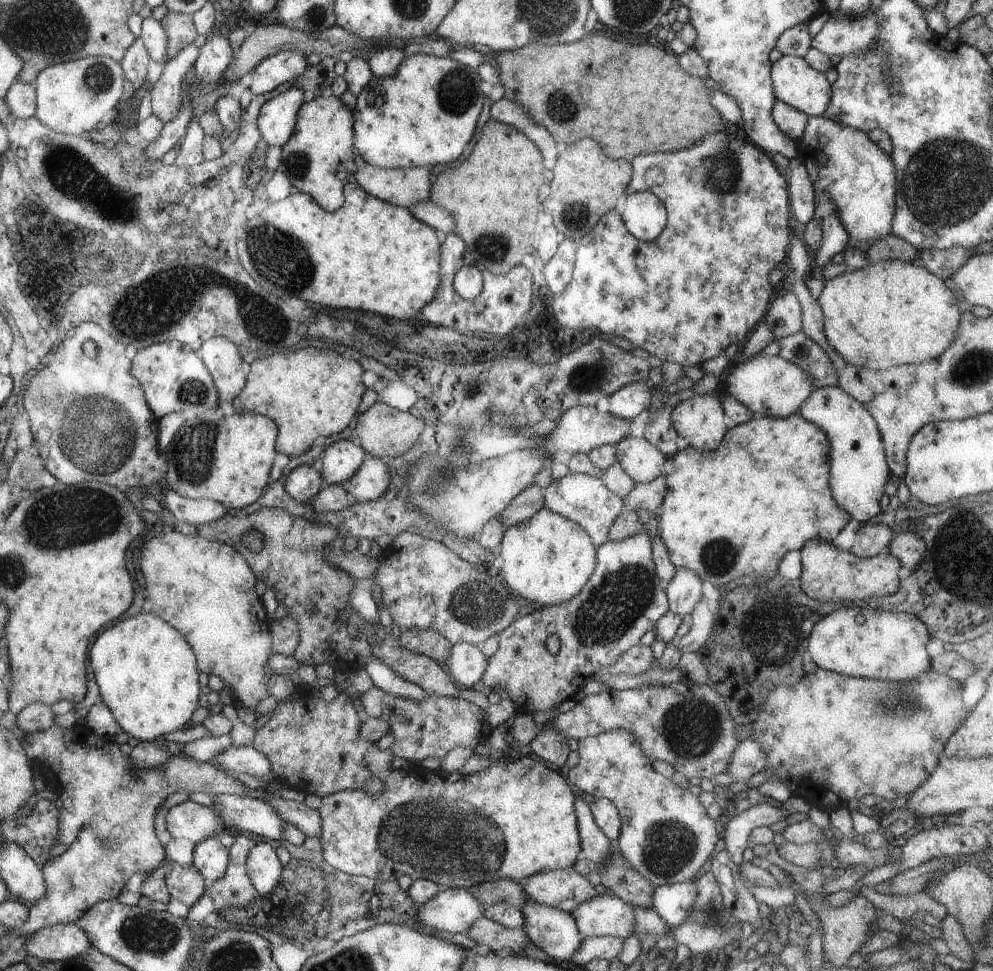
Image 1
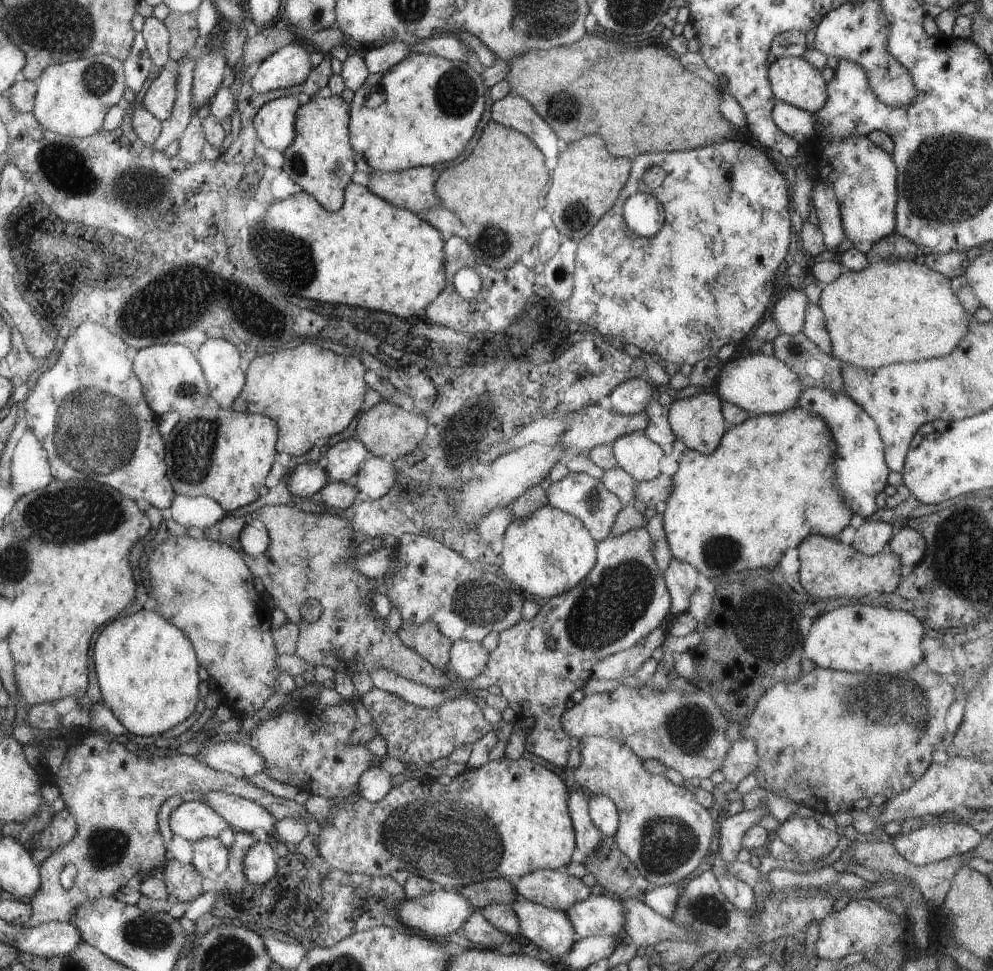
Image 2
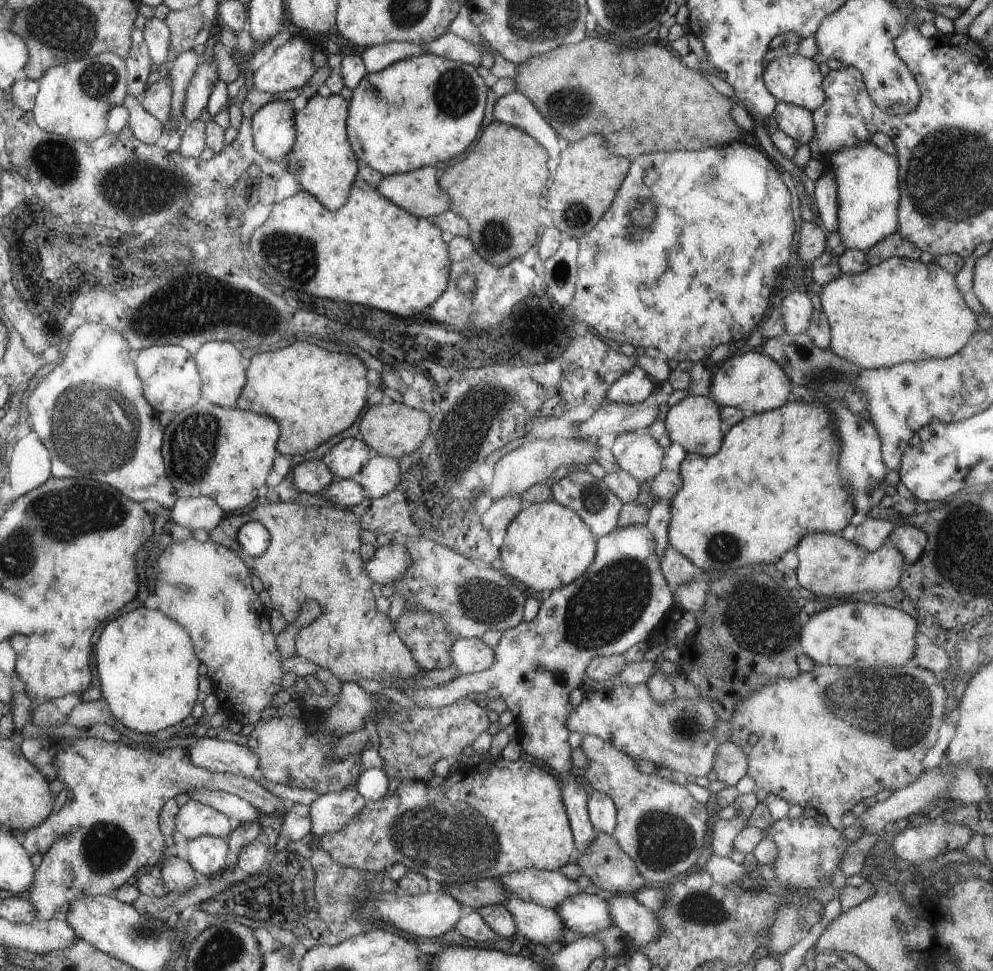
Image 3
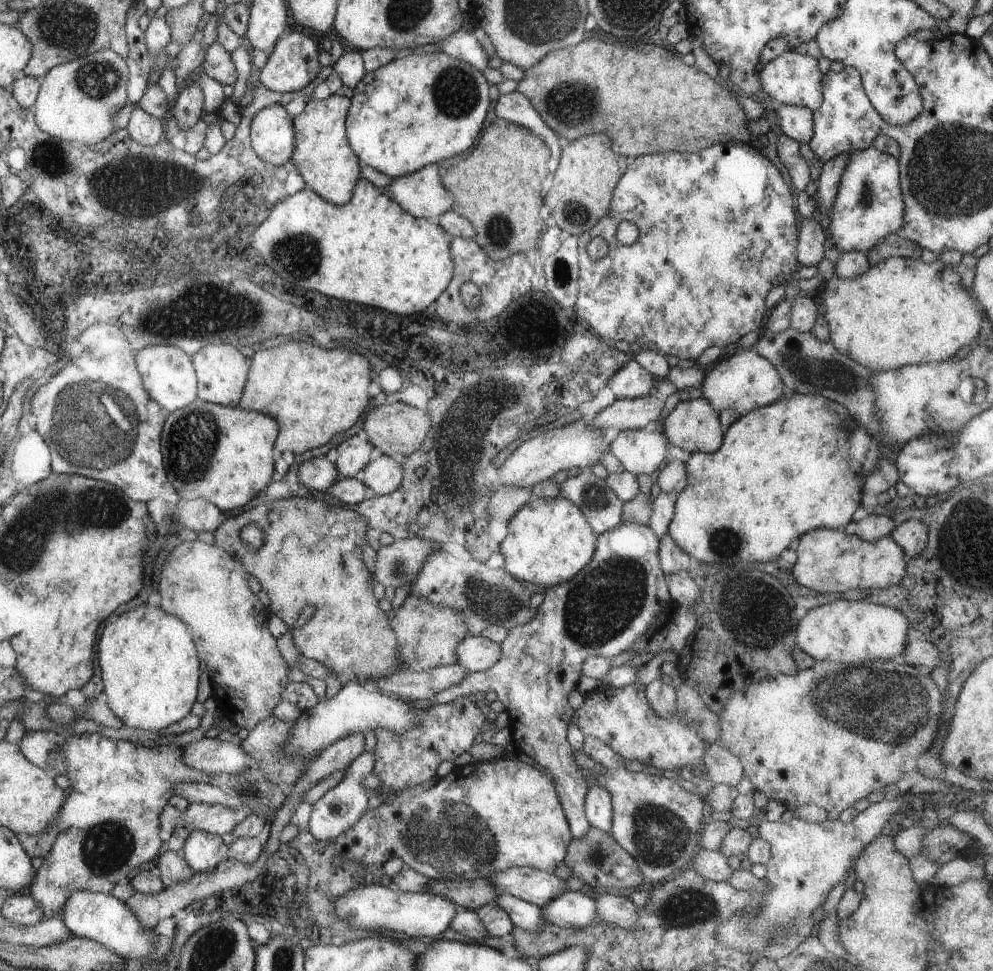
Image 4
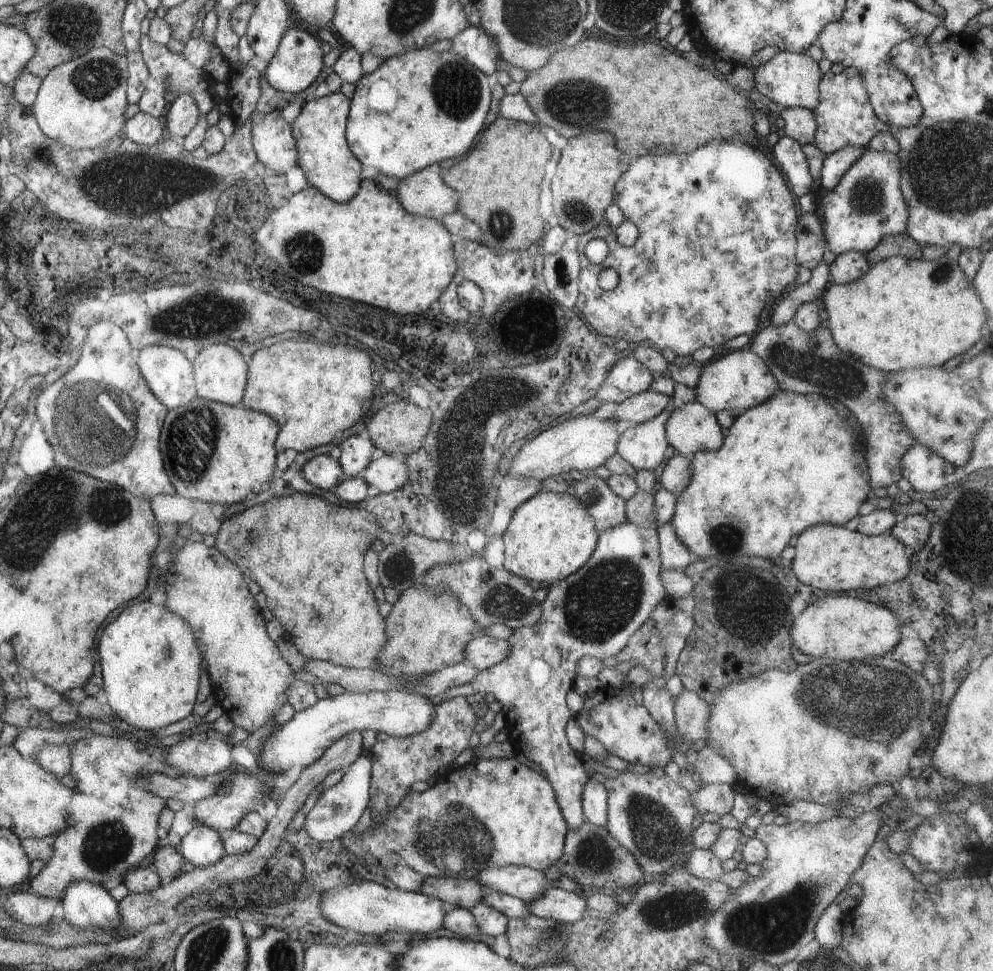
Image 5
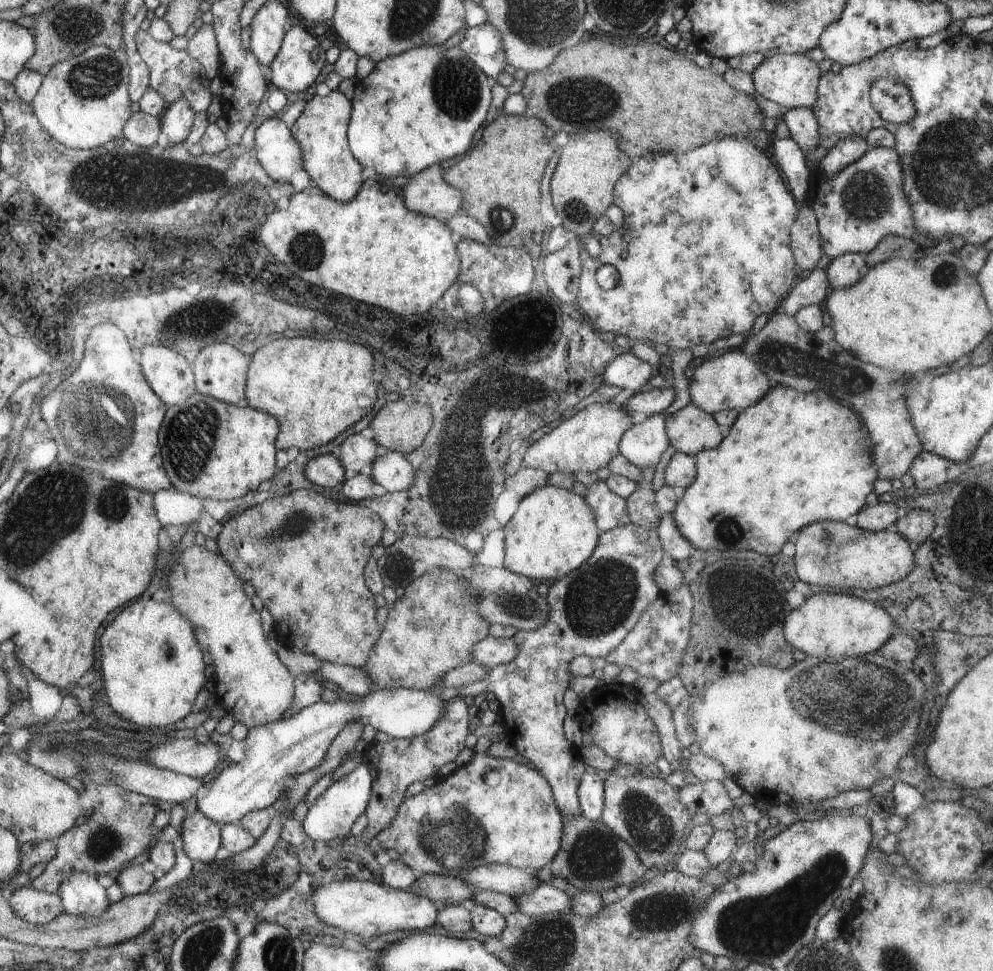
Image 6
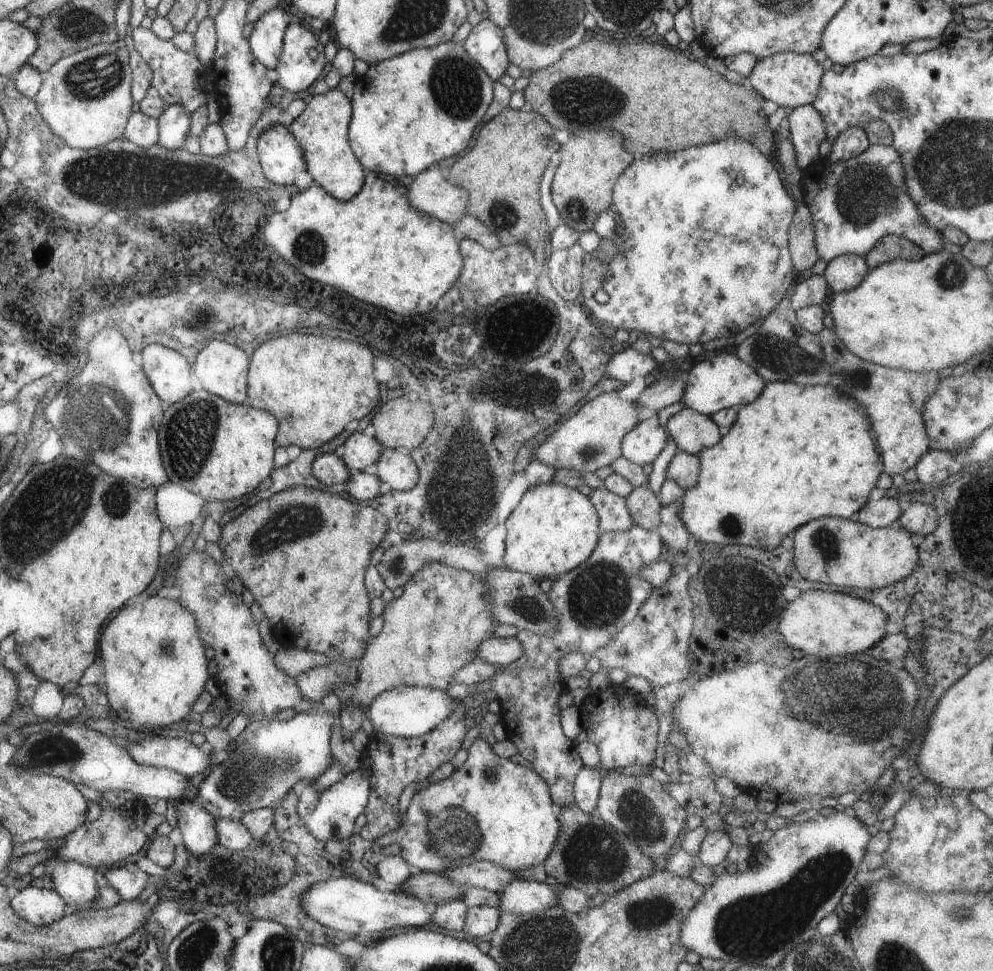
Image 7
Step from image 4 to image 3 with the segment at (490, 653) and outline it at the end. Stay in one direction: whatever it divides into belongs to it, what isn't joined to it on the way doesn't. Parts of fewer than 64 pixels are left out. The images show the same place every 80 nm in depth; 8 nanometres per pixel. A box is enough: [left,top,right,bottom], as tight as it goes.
[452,637,494,675]

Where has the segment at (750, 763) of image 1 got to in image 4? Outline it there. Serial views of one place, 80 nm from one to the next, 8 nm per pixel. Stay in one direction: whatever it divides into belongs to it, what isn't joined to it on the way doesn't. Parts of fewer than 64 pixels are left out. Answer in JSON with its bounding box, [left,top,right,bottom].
[702,743,744,787]

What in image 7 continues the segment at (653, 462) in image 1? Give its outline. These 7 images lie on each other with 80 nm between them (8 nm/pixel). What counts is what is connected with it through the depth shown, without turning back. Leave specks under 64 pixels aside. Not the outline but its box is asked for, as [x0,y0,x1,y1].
[621,418,668,466]

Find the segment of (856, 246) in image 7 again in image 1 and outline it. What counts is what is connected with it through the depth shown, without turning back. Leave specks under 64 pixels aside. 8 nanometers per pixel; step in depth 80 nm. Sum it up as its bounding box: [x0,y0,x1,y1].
[798,116,897,242]

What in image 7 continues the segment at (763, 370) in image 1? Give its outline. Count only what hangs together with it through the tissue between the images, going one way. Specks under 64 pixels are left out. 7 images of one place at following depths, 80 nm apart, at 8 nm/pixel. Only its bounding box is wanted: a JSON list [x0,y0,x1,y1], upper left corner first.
[680,352,767,416]

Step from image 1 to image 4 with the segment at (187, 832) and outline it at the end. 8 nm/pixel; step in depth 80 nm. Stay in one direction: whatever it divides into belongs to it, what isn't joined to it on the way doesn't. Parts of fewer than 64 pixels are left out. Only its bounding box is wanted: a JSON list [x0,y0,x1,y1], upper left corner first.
[184,803,236,837]

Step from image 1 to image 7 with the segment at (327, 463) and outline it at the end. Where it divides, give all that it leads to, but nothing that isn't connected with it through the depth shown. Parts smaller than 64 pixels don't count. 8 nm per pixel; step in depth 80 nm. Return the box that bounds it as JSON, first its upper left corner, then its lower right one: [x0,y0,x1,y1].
[341,432,382,476]

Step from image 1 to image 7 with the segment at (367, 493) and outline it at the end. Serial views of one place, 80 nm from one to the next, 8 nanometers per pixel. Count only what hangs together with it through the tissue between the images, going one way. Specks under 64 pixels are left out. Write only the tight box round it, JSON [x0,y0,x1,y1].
[377,449,418,490]

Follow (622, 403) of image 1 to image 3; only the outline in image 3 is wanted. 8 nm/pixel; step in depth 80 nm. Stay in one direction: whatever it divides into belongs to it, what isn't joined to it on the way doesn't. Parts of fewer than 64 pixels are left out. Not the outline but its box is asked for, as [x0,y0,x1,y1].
[606,365,657,405]

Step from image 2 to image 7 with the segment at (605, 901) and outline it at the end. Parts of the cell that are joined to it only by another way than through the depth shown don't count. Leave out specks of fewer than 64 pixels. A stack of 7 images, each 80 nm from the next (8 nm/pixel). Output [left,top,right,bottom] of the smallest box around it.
[496,879,557,914]

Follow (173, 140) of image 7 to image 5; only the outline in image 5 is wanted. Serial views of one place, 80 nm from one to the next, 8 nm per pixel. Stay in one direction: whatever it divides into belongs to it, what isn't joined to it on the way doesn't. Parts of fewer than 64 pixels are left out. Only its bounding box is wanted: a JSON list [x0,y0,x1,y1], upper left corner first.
[164,94,201,138]

